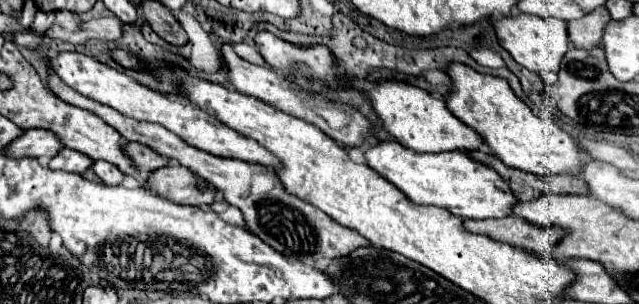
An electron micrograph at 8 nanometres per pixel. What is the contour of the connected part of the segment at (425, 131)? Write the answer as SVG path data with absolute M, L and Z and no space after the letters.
M382 81L376 83L370 93L366 93L374 111L382 119L388 133L392 133L398 141L418 153L442 153L442 151L476 151L484 139L464 125L458 117L454 117L446 109L446 101L432 97L424 89L402 81Z

